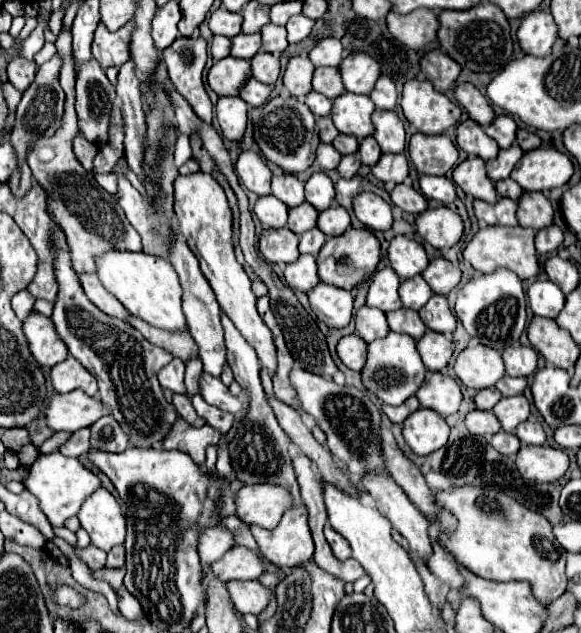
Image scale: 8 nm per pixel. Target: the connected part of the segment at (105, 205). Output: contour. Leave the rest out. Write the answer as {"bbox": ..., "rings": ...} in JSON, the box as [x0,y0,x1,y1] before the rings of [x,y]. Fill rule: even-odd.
{"bbox":[28,29,142,273],"rings":[[[62,29],[60,37],[56,39],[56,47],[62,58],[59,81],[65,92],[66,99],[62,126],[58,133],[54,133],[50,139],[38,141],[28,151],[28,165],[32,169],[32,177],[38,181],[38,185],[46,191],[50,197],[50,207],[56,223],[66,235],[66,243],[72,257],[72,267],[76,273],[94,273],[94,257],[96,253],[104,253],[104,249],[128,249],[128,251],[142,251],[140,235],[136,229],[126,221],[124,211],[116,203],[116,197],[106,193],[90,173],[84,171],[84,167],[78,165],[74,153],[72,153],[72,139],[78,133],[75,111],[75,71],[72,58],[72,35],[70,31]]]}

